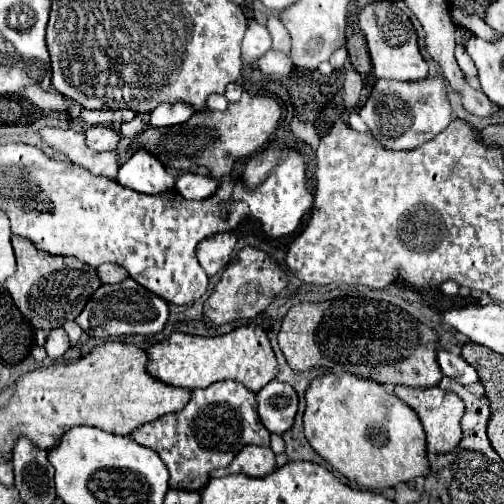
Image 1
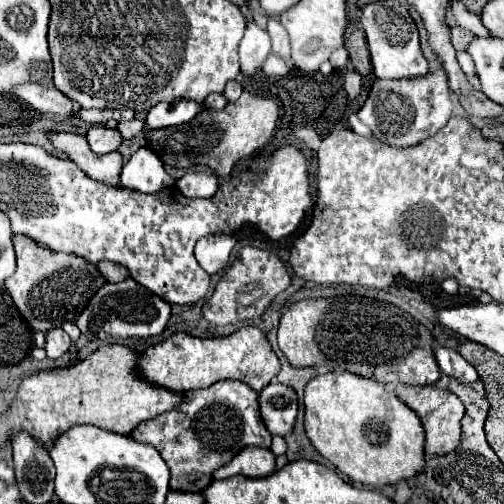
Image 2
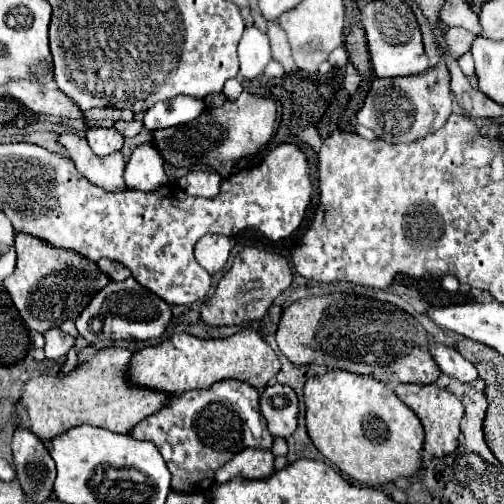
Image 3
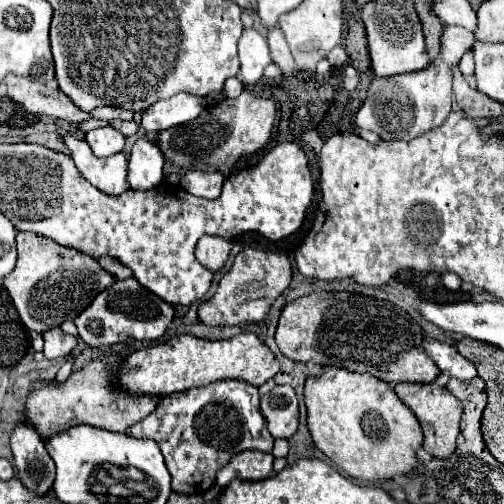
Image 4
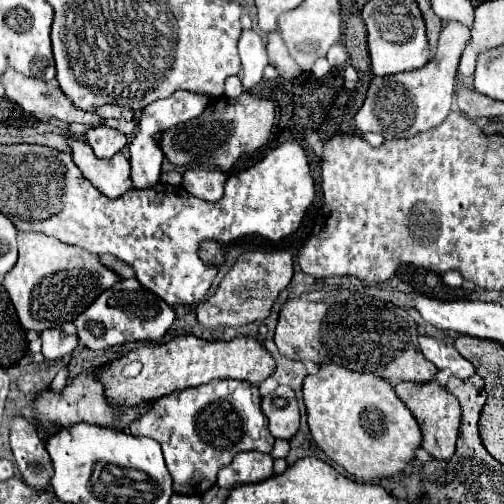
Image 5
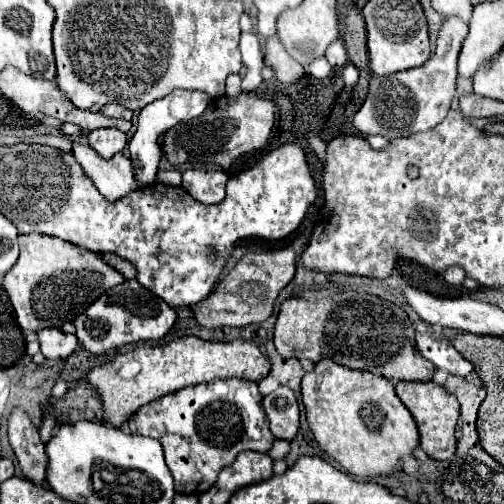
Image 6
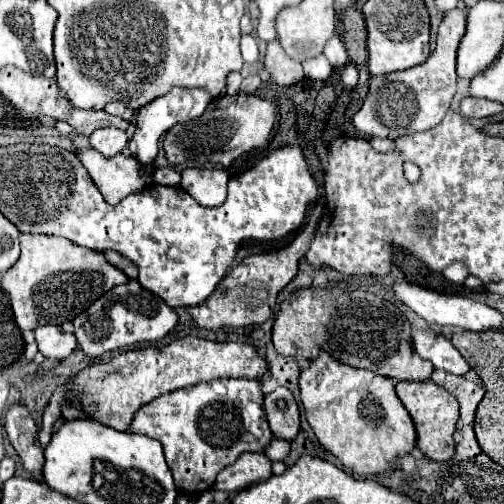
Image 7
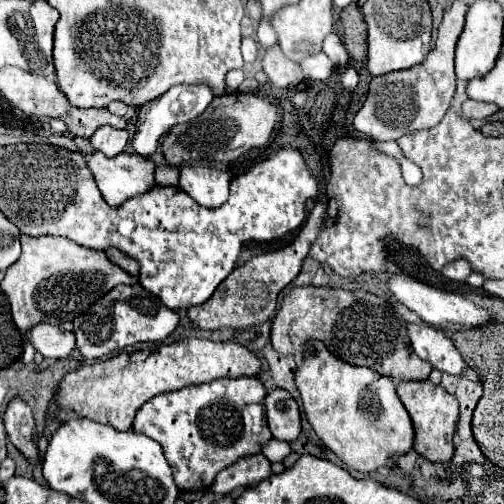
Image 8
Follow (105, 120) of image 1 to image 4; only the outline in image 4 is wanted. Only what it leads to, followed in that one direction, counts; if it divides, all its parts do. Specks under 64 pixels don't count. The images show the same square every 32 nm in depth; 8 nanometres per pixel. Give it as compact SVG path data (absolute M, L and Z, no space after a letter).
M100 106L96 110L92 110L92 118L100 118L100 120L116 120L116 118L126 118L126 112L122 108L116 106Z

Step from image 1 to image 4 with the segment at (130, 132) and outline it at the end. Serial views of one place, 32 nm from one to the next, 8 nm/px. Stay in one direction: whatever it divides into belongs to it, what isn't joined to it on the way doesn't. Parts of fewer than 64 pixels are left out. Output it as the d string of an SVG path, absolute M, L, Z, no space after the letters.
M112 120L112 126L122 132L124 136L134 136L138 130L140 130L140 124L138 122L124 122L124 120Z

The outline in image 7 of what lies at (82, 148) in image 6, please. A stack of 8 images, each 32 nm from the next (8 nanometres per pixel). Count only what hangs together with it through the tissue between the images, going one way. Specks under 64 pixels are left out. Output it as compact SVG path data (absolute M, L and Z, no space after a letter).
M76 148L76 156L108 204L118 204L124 196L140 192L152 182L134 156L116 154L112 158L104 158L94 148Z

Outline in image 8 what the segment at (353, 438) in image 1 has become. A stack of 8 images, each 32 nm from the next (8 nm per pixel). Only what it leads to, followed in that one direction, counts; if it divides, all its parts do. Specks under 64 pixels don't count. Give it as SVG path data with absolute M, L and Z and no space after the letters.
M308 344L308 350L310 348L314 348L316 352L314 356L310 352L306 354L304 366L300 366L296 372L296 386L300 390L306 418L320 442L330 448L348 468L354 468L362 474L370 474L382 466L390 466L396 456L410 452L414 444L414 428L406 408L396 394L396 380L384 378L370 368L356 368L352 364L344 364L342 360L336 360L324 348L324 344Z

